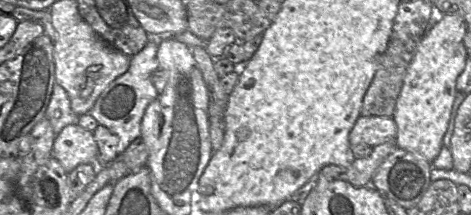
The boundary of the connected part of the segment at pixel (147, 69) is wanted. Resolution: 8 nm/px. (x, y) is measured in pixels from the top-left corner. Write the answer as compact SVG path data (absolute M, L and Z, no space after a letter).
M148 35L147 45L138 54L131 57L128 70L105 88L88 112L100 125L107 127L118 136L118 155L122 154L133 140L141 136L141 122L145 110L158 96L151 75L160 69L157 52L161 40L165 37Z

